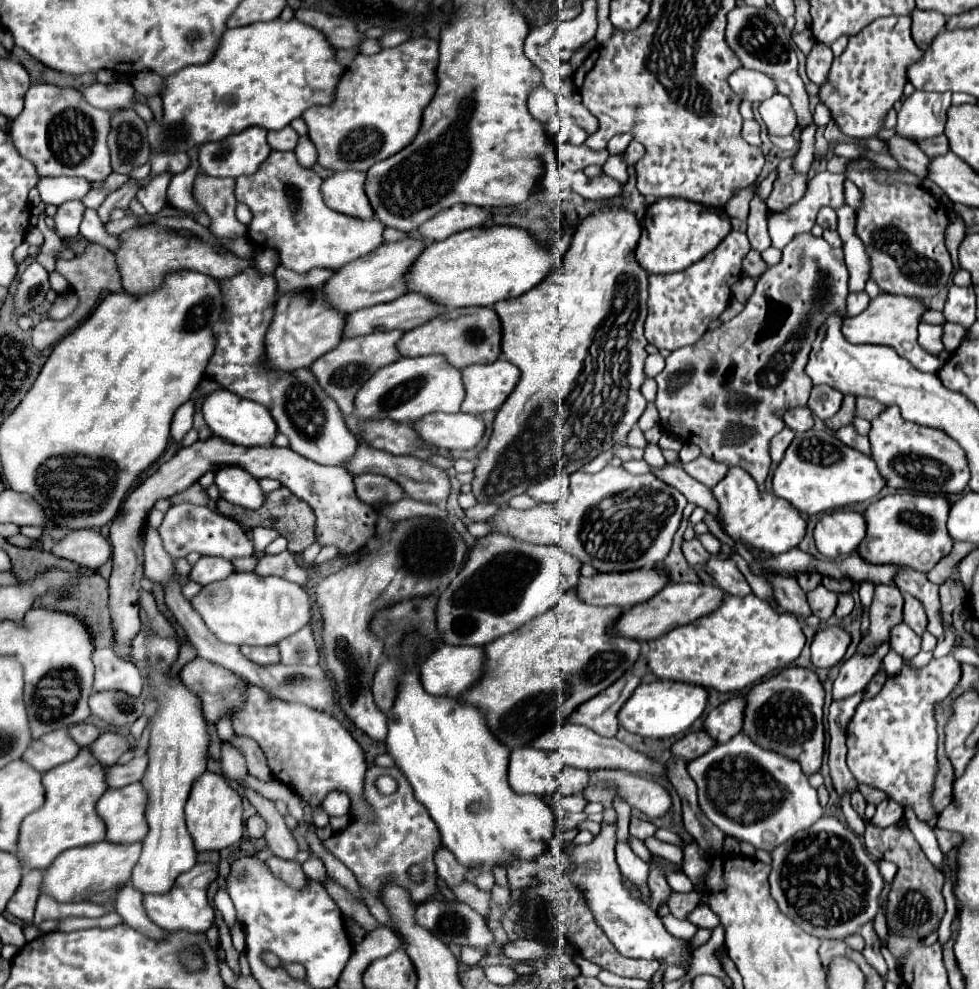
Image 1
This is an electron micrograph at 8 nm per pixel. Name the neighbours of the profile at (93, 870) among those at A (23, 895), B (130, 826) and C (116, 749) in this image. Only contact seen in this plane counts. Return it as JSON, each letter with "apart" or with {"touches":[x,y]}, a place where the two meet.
{"A":{"touches":[40,882]},"B":{"touches":[121,844]},"C":"apart"}

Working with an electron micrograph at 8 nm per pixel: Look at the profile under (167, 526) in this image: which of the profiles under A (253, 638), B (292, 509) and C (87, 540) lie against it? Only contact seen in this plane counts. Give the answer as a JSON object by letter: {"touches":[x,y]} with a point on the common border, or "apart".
{"A":{"touches":[217,556]},"B":{"touches":[231,518]},"C":"apart"}

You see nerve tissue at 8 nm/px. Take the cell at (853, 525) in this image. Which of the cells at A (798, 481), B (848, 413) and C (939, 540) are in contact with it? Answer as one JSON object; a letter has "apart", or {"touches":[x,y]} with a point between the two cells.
{"A":{"touches":[832,510]},"B":"apart","C":{"touches":[865,531]}}

